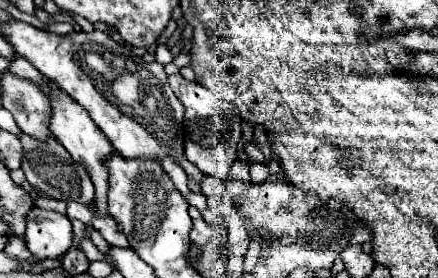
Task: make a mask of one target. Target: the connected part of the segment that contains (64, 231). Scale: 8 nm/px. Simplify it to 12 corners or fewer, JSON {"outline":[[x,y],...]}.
{"outline":[[32,208],[26,246],[38,258],[68,252],[64,214]]}

